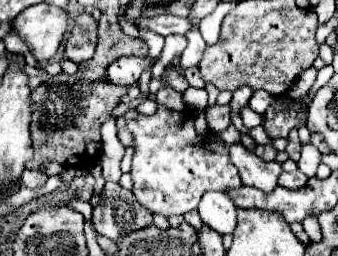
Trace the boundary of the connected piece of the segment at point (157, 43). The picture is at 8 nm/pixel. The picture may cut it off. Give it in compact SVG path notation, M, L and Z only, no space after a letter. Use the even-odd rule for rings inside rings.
M141 31L141 35L143 35L143 39L145 39L147 45L149 45L149 57L151 57L151 59L153 59L153 57L159 57L159 53L161 53L161 49L163 49L163 37L157 35L157 33L147 33L147 31Z

